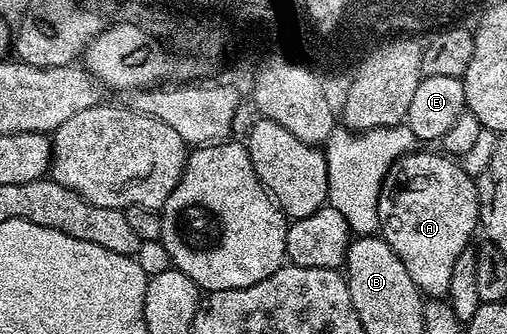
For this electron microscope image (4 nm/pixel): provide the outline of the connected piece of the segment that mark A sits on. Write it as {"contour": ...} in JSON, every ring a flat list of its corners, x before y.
{"contour":[[413,151,399,157,391,167,388,168,388,175,384,178,384,185,380,188,380,202,378,203,378,219,380,220,379,236,384,238,386,244,392,248,394,255,398,255,398,259,402,259,402,267,406,267,406,275,410,275,410,279,414,279,416,286,420,288,421,294,427,295,432,299,440,299,447,294,450,287,450,274,454,271,454,259,458,259,458,255,462,255,462,251,469,248,472,232,477,232,480,224,480,200,478,199,478,191,476,190,476,182,470,176,466,175,463,164,459,160,453,159,443,152,436,153,419,153]]}

